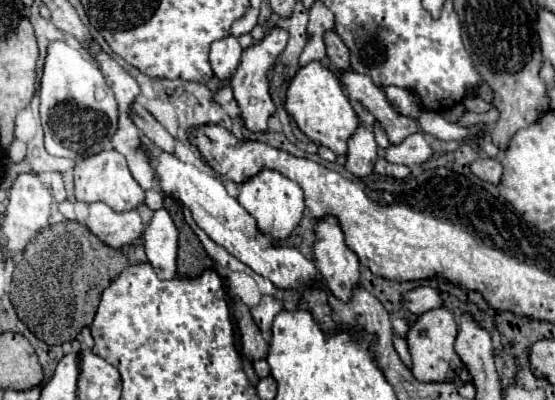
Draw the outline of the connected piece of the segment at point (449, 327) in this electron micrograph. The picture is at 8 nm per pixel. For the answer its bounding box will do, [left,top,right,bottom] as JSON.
[408,308,470,384]

